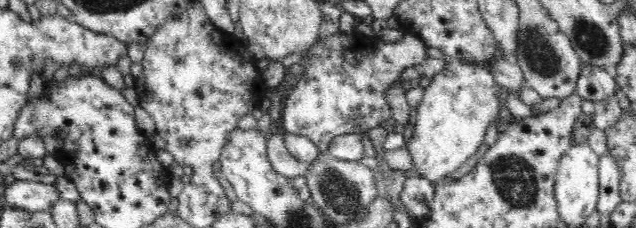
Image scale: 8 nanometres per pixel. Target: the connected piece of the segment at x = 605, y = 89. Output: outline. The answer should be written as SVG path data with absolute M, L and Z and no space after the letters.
M586 65L581 69L576 93L583 100L589 100L593 103L605 101L610 97L616 97L616 89L620 89L617 80L602 68Z

